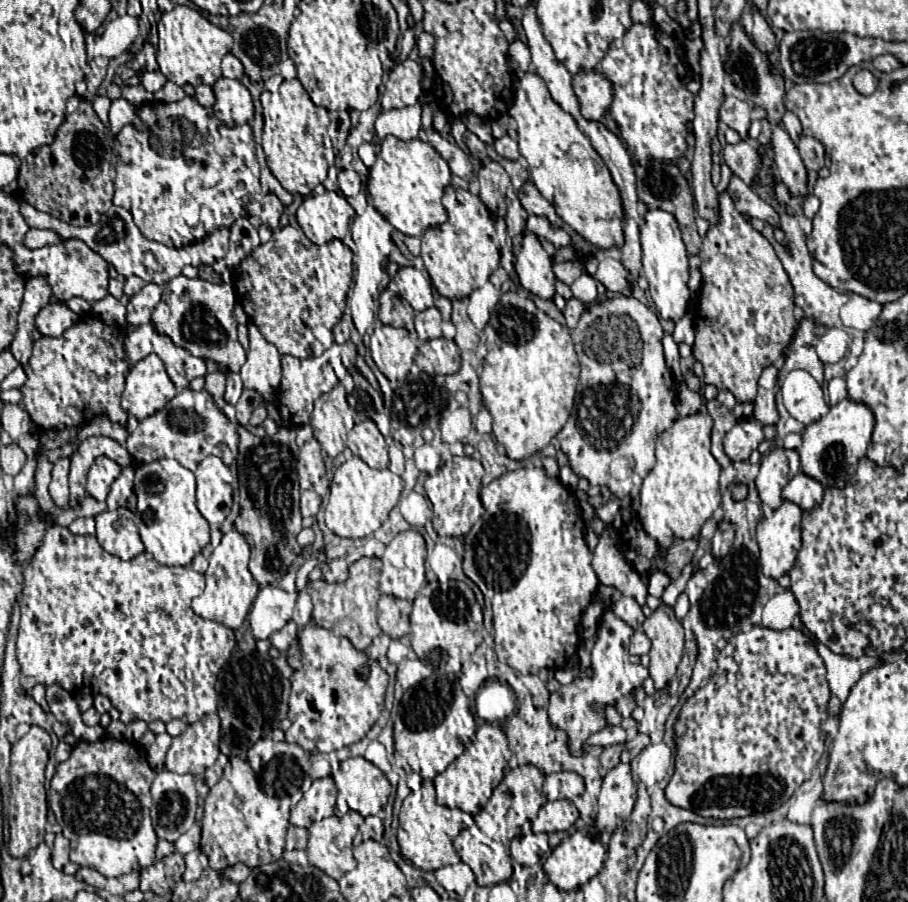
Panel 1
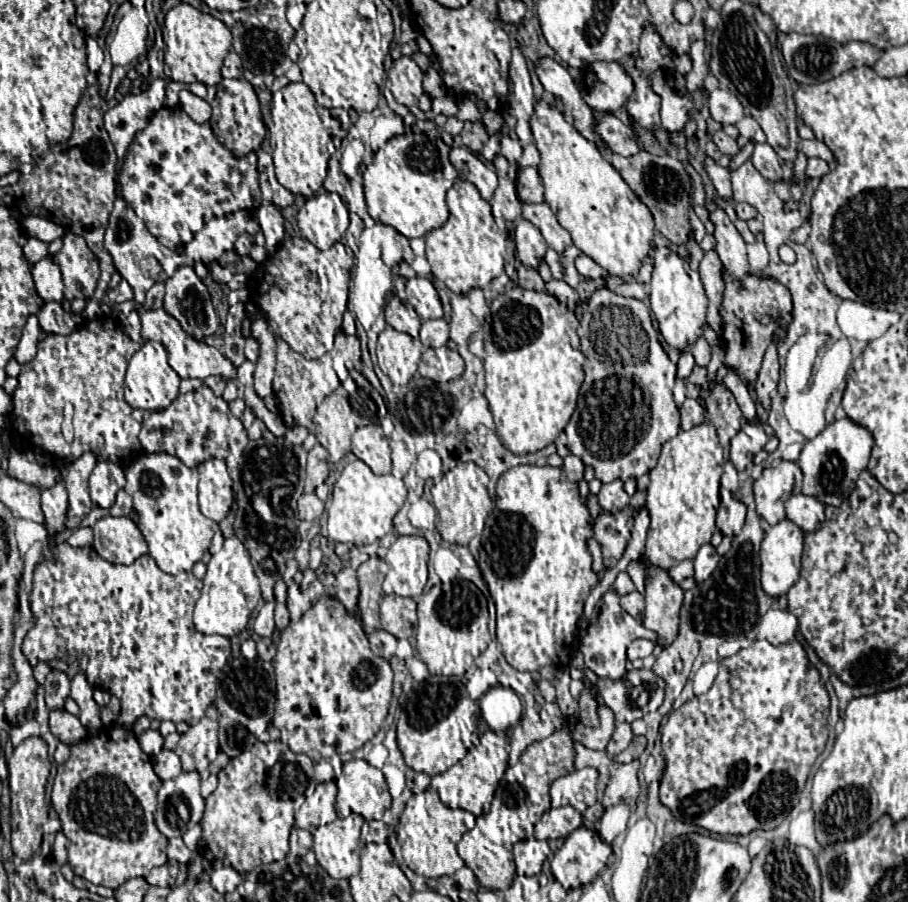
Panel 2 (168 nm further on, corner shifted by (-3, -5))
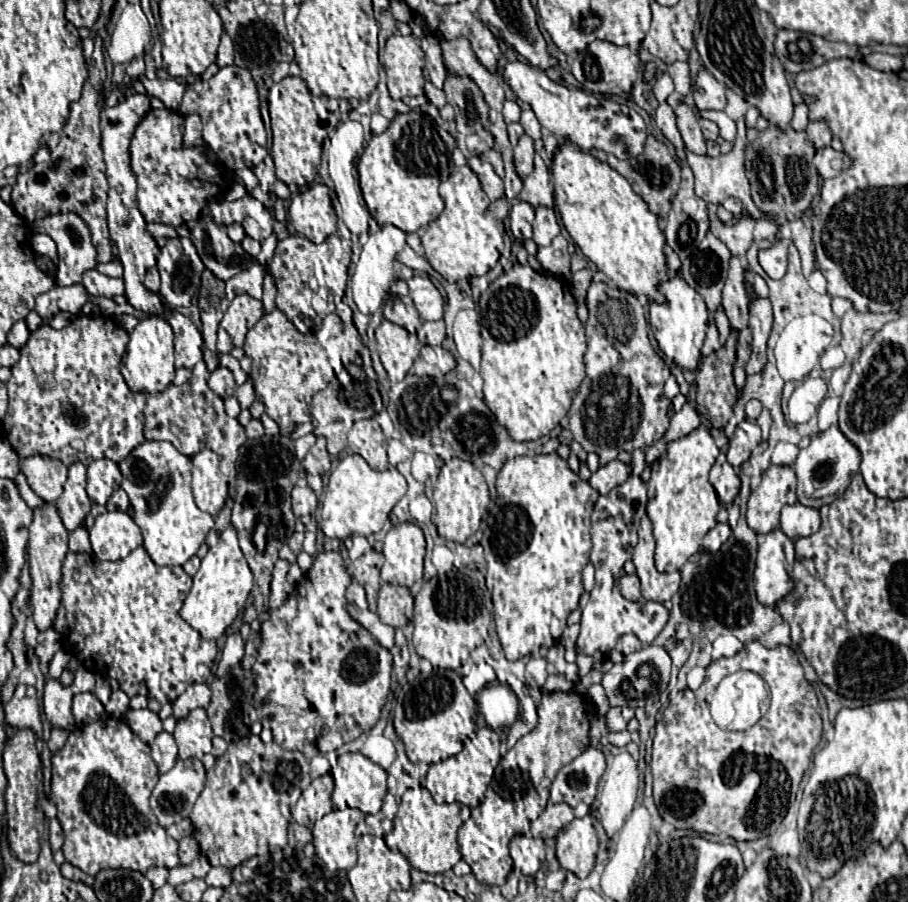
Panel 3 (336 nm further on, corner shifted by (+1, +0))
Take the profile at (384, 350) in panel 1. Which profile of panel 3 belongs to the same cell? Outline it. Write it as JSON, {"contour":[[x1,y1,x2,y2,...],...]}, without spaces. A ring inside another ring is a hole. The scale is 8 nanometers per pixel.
{"contour":[[383,319,383,323,375,329,377,337,377,351,381,357,381,363,391,379,391,383,401,381,407,371,411,369,413,361,419,353,419,339,411,335,407,329]]}

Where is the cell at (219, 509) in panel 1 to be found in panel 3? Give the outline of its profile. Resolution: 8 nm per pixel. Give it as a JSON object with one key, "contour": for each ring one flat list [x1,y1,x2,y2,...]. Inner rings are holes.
{"contour":[[203,449,191,457,193,461,193,495,201,511,217,515,227,499,227,477,219,471,219,459,211,449]]}

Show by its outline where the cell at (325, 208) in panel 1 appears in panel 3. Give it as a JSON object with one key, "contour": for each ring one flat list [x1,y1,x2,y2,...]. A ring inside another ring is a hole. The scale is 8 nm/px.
{"contour":[[323,183,309,187,291,199,289,219,299,235,313,243,323,243,337,231,338,217,333,207,331,190]]}

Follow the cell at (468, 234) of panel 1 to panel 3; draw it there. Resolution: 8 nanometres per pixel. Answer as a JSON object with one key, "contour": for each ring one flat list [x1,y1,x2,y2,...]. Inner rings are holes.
{"contour":[[469,165,455,167,449,179,439,185,439,195,445,201,445,209,421,233,421,245,425,249,425,257,437,273,441,273,447,281,453,283,475,275,485,275,502,257,510,259,512,240,506,229,503,236,499,221,489,211,491,201,483,193,479,179]]}

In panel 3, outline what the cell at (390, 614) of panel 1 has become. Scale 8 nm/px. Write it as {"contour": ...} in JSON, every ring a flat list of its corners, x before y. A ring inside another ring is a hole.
{"contour":[[383,585,377,599,377,615,391,627,405,627,413,617,413,597,407,587]]}

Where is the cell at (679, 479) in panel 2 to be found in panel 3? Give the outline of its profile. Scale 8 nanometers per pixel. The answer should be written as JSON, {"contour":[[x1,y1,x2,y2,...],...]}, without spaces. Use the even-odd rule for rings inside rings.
{"contour":[[701,425,693,433,671,441,665,455,653,465,649,479,647,515,653,523,653,537,657,541,655,565,661,573,679,571,687,559,701,549,707,531,717,525,715,517,721,509,721,503,713,485,709,483,709,469,717,455,719,449,711,433]]}

